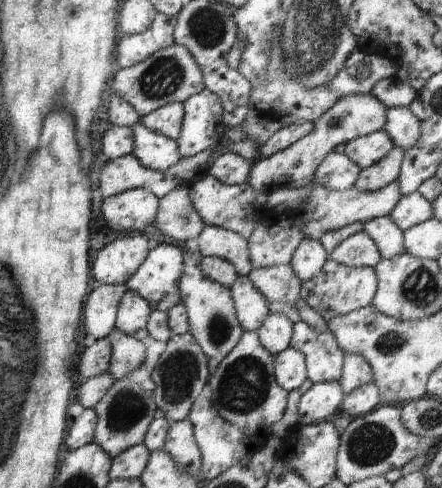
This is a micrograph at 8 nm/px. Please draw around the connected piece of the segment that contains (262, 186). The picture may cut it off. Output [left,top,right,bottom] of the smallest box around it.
[246,93,387,194]

